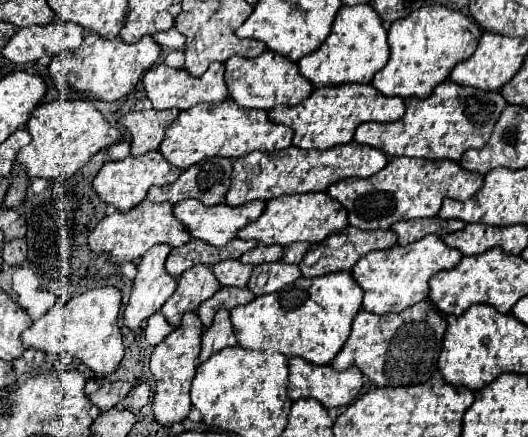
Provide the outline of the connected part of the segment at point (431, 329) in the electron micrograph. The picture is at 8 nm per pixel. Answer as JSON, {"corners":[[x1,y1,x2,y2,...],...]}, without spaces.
{"corners":[[430,300,418,302,398,314,372,314,360,310,352,322,352,332,344,348,330,362,336,370,356,366,368,376,378,388,384,386,412,386,430,380,436,372,438,354,442,350,442,338,446,332,446,316,432,308]]}

